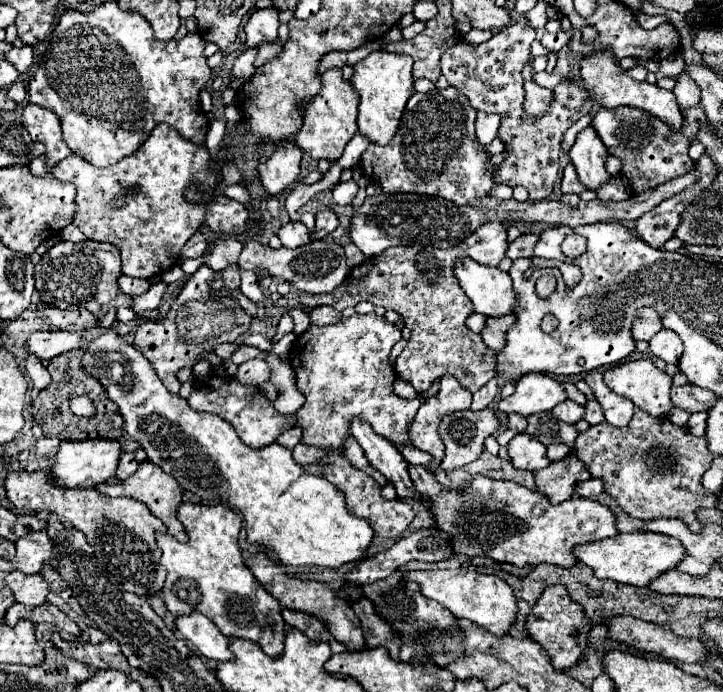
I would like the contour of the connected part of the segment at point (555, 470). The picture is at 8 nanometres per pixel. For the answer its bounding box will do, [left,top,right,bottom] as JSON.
[535,454,591,504]

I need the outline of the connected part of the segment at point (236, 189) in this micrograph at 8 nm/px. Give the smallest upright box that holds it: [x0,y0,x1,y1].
[225,184,251,208]

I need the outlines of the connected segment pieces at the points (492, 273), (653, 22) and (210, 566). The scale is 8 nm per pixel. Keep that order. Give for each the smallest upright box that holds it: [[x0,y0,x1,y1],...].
[[455,258,517,318],[636,10,669,30],[155,502,285,656]]

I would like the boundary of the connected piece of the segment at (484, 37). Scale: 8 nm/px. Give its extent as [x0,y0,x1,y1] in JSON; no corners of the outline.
[465,28,493,44]

